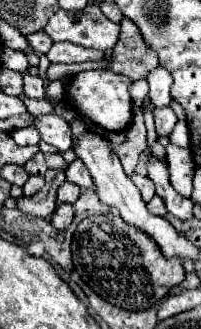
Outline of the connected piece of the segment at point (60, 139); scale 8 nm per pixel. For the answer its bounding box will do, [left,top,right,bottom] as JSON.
[33,113,71,153]

